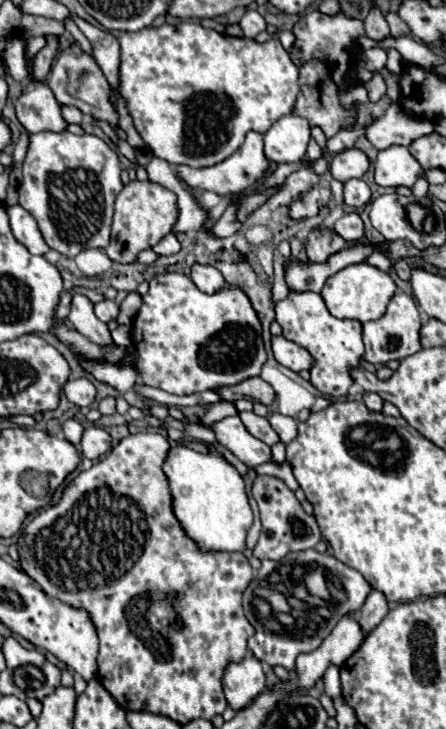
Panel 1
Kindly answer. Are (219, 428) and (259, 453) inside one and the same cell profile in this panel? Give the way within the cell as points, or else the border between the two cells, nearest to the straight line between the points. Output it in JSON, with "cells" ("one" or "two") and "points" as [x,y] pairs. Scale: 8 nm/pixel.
{"cells":"one","points":[[255,455]]}

